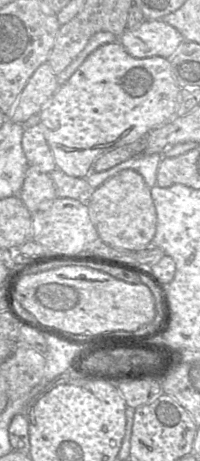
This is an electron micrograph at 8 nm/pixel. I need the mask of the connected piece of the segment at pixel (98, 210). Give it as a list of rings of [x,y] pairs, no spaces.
[[[132,169],[119,172],[92,191],[86,204],[99,238],[113,248],[137,252],[155,236],[157,215],[151,188],[147,186],[144,178]]]

